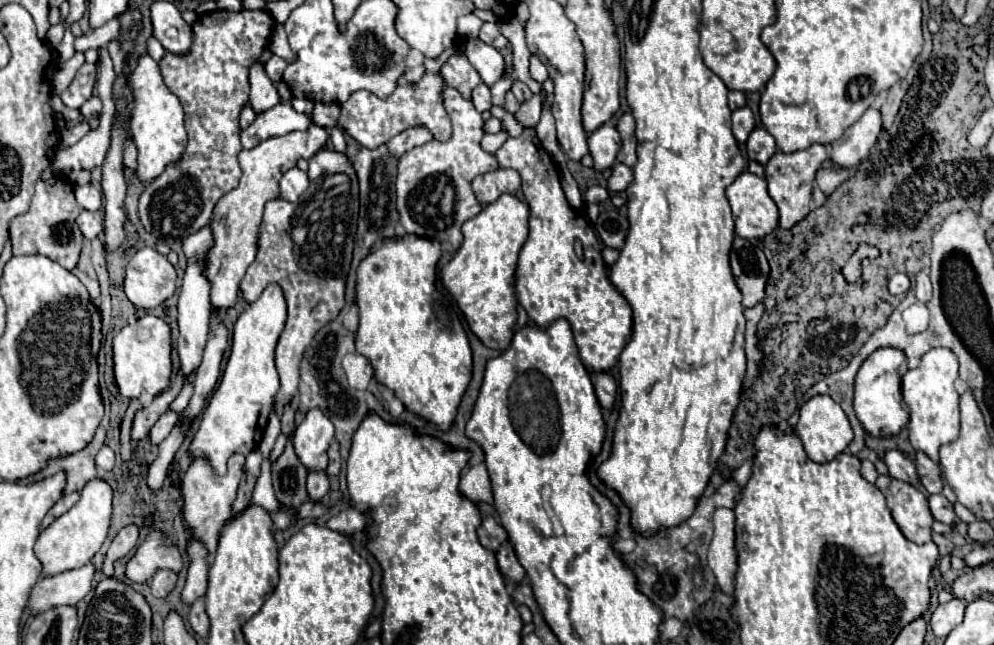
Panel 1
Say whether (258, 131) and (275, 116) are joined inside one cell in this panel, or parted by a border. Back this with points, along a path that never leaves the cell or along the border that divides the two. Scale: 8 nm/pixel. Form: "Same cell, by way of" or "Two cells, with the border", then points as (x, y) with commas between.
Same cell, by way of (268, 125)

